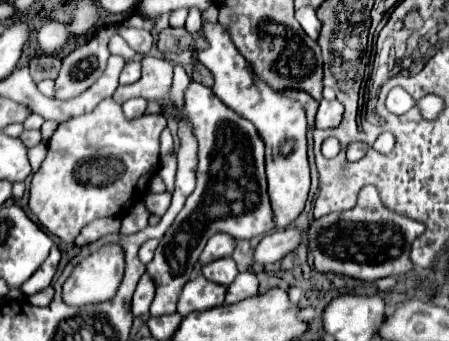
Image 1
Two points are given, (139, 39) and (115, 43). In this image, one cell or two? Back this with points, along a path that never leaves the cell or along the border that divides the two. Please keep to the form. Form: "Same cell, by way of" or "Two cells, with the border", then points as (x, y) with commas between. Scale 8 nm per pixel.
Two cells, with the border (117, 35), (120, 35), (128, 43), (128, 46), (130, 46), (132, 50), (135, 50), (137, 52), (138, 57)

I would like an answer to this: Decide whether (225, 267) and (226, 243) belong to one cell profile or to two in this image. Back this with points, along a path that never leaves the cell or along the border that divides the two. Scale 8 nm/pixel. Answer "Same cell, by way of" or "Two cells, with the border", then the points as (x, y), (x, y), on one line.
Two cells, with the border (201, 264), (212, 263), (214, 260), (219, 260), (220, 258), (225, 258), (226, 256), (232, 257)

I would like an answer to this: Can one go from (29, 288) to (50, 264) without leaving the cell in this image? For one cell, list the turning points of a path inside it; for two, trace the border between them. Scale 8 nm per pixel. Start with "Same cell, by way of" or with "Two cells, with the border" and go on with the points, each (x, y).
Same cell, by way of (40, 280)

